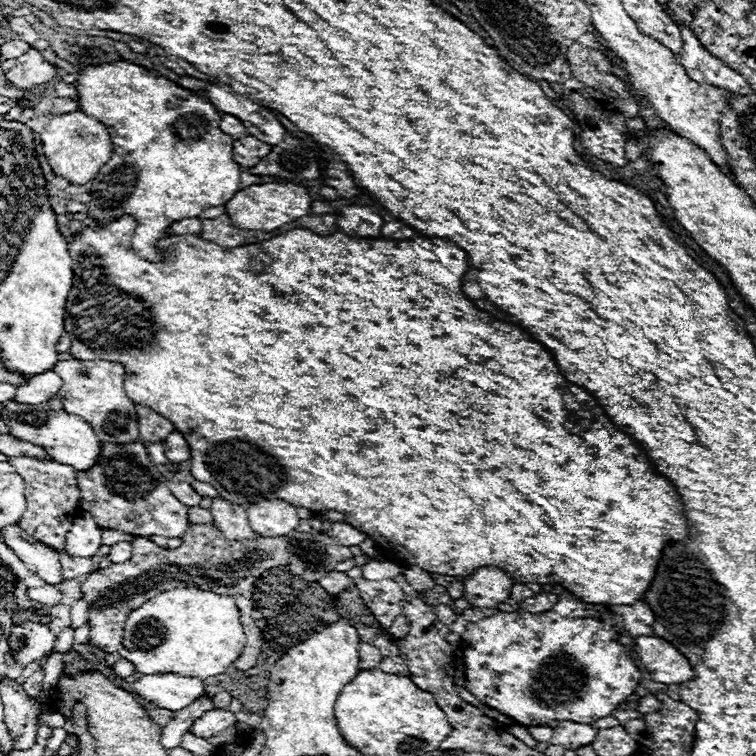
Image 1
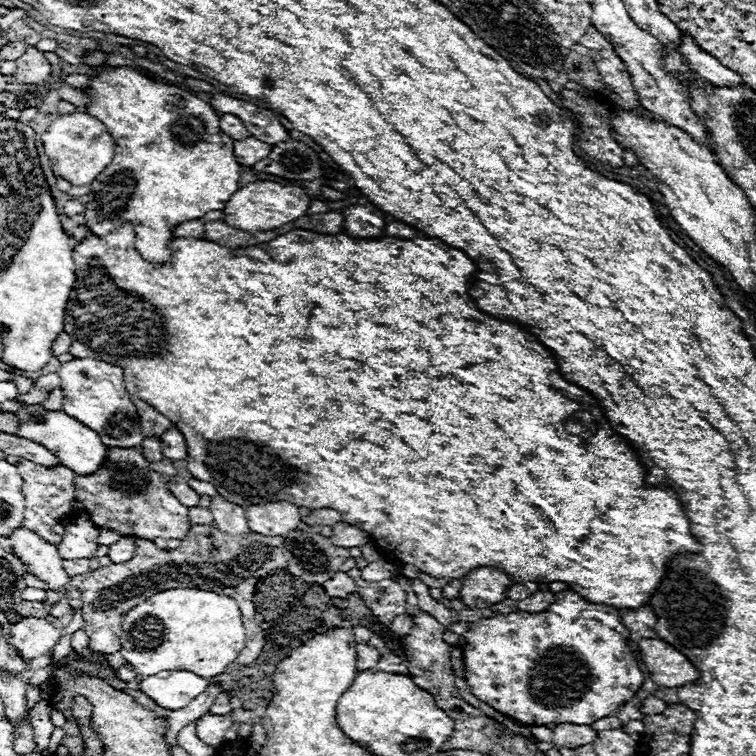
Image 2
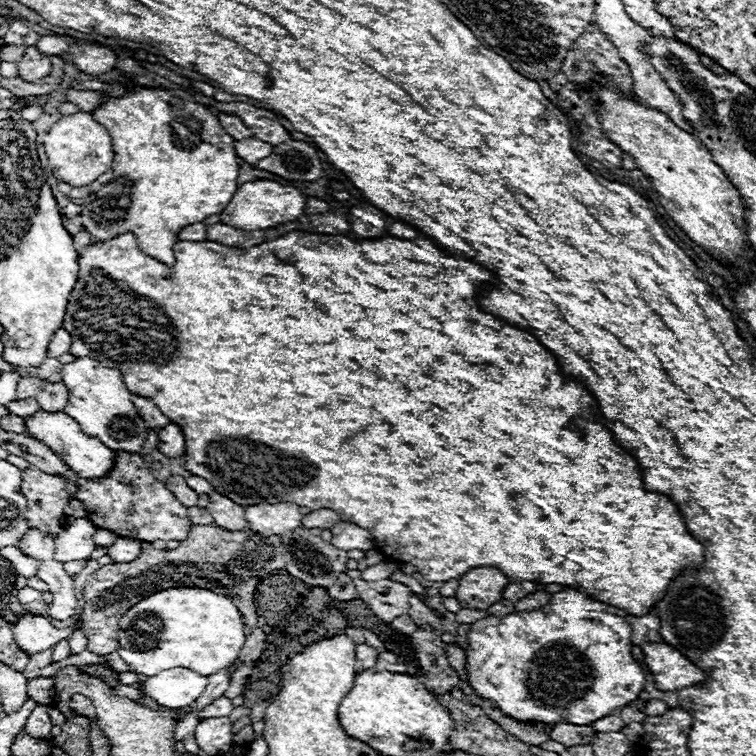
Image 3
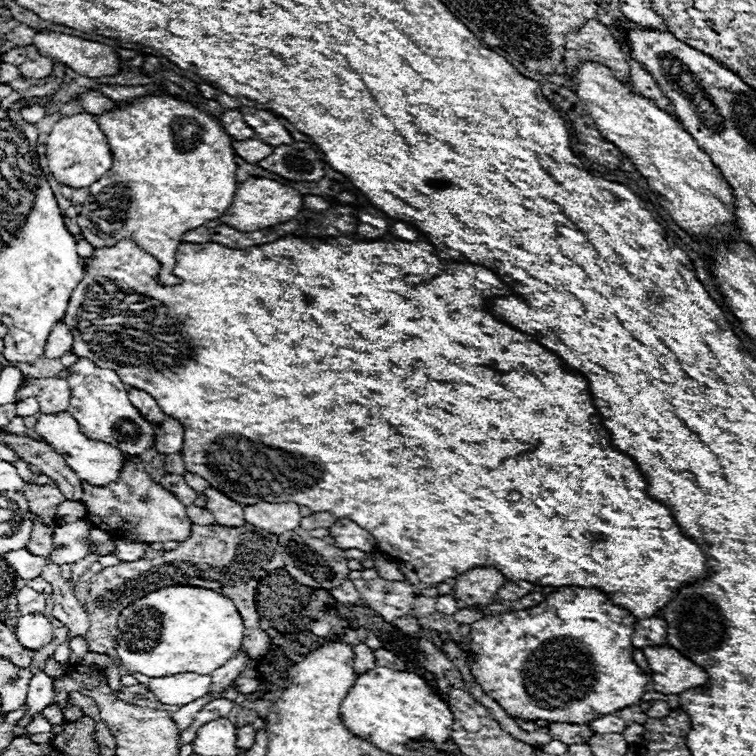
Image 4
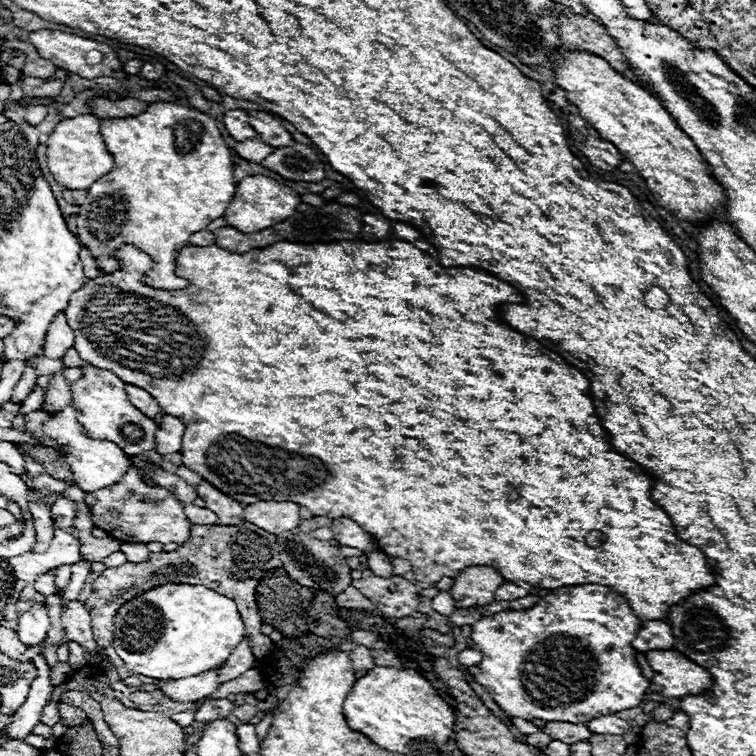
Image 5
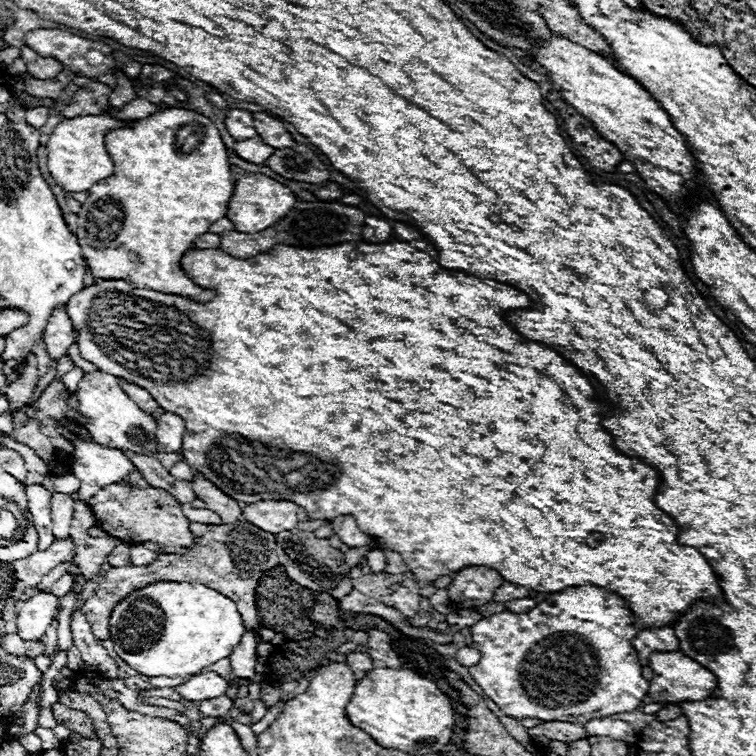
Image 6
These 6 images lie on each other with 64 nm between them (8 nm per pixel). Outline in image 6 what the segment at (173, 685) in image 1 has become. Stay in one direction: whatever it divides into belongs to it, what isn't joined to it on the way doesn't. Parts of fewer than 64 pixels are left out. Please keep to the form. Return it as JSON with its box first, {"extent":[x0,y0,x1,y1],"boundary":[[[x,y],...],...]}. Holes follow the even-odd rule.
{"extent":[176,672,228,702],"boundary":[[[206,672],[206,674],[192,676],[182,686],[176,686],[176,690],[180,692],[180,696],[184,700],[200,702],[200,700],[210,700],[214,696],[226,694],[228,682],[220,674],[216,674],[216,672]]]}

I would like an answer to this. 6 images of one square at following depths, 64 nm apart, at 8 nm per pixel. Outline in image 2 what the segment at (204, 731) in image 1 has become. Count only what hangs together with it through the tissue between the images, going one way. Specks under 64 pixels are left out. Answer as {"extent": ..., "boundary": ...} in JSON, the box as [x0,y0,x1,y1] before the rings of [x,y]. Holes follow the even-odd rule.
{"extent":[196,714,232,746],"boundary":[[[206,714],[198,720],[196,724],[196,736],[208,744],[208,746],[222,746],[224,744],[224,734],[226,730],[232,726],[230,716],[214,716],[214,714]]]}

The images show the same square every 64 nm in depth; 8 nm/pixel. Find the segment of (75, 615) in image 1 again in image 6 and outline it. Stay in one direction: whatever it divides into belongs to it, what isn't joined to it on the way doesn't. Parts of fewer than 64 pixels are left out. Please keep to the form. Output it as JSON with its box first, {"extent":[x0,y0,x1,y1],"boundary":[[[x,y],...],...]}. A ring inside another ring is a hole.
{"extent":[16,592,58,640],"boundary":[[[36,592],[28,600],[24,600],[16,624],[18,636],[22,640],[40,640],[48,626],[54,620],[54,612],[58,608],[58,598],[50,592]]]}

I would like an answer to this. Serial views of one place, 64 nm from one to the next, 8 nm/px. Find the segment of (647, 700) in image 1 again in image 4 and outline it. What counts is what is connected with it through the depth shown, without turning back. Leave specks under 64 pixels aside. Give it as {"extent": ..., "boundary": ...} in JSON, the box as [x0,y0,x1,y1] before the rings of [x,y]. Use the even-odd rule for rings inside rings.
{"extent":[646,700,670,718],"boundary":[[[656,700],[656,702],[652,702],[652,708],[646,712],[650,718],[666,718],[668,714],[670,714],[670,706],[666,704],[666,702],[660,702],[660,700]]]}

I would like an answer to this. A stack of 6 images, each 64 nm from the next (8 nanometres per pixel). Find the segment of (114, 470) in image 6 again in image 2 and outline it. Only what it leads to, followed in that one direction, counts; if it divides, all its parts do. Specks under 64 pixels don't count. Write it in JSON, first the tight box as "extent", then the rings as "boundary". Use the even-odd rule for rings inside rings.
{"extent":[14,404,108,476],"boundary":[[[38,404],[38,406],[30,406],[26,410],[14,412],[14,414],[20,420],[18,436],[26,436],[28,440],[34,440],[34,442],[50,448],[50,452],[54,452],[54,456],[58,456],[58,460],[62,460],[62,464],[68,466],[72,472],[76,472],[80,476],[88,476],[102,468],[108,448],[100,442],[100,436],[96,432],[90,432],[90,428],[86,428],[84,424],[80,424],[72,416],[68,416],[66,412],[62,412],[62,410],[52,412]]]}

